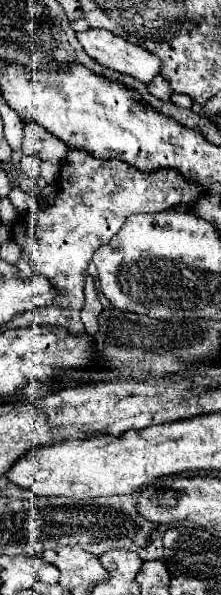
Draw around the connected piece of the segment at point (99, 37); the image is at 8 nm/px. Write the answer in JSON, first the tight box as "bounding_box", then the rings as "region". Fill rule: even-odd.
{"bounding_box":[78,28,162,82],"region":[[[92,28],[80,32],[78,40],[84,50],[102,66],[122,74],[132,74],[142,82],[152,82],[162,70],[160,58],[156,58],[156,54],[140,50],[140,46],[124,40],[122,36],[114,36],[110,30]]]}

